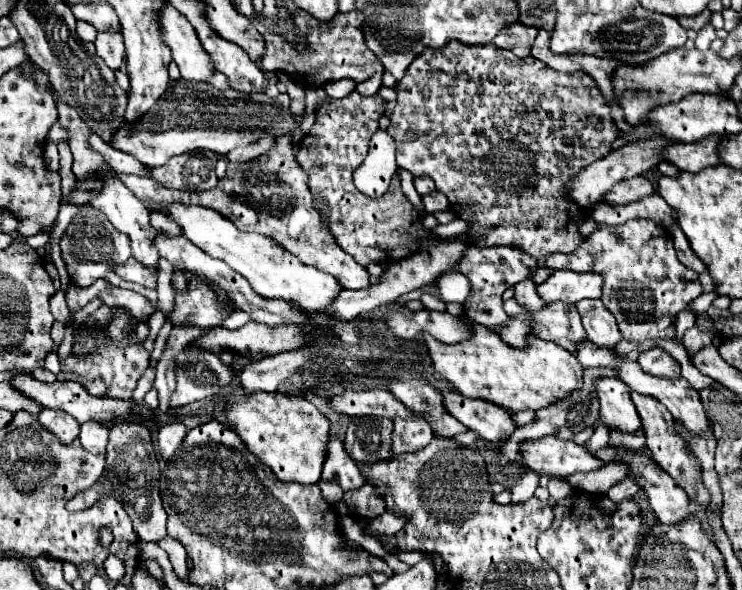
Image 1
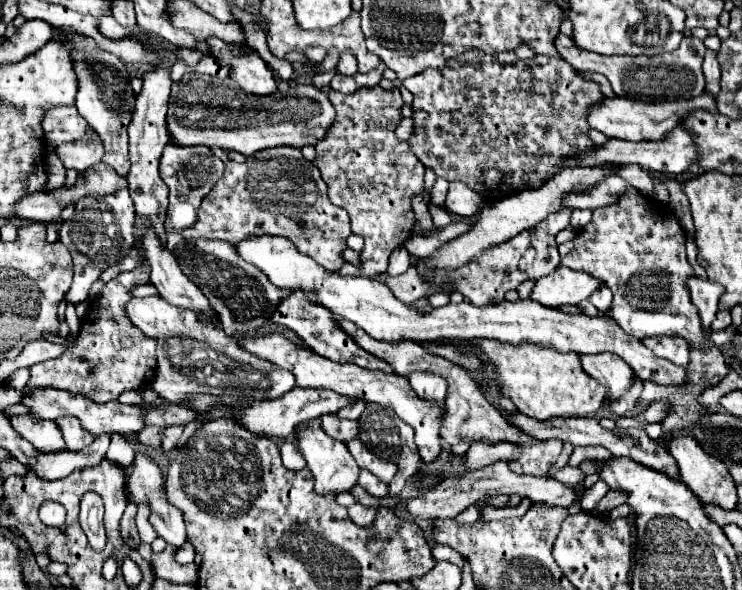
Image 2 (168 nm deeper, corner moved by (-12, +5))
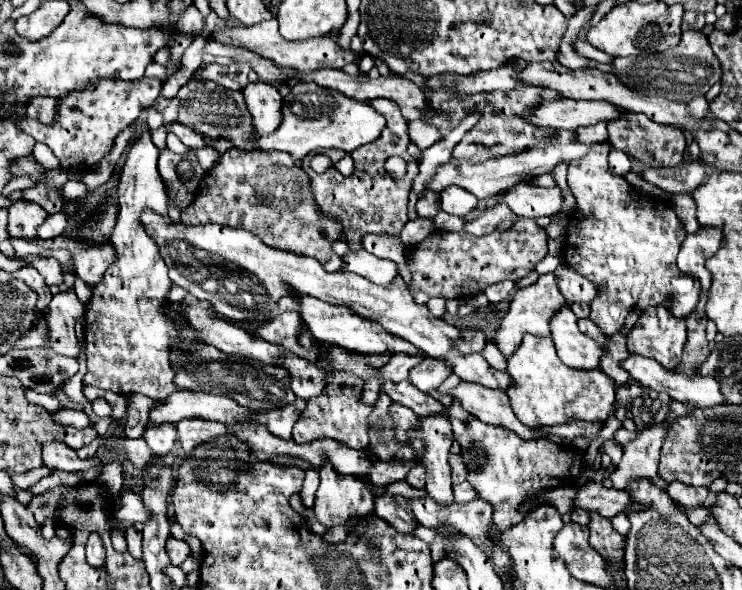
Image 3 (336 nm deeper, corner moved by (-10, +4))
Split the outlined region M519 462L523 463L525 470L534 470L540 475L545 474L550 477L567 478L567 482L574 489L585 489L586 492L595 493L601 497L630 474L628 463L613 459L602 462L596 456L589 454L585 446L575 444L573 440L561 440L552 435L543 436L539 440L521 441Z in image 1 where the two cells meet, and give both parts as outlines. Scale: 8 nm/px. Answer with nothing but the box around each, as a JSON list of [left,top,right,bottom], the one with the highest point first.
[[519,435,603,479],[567,459,629,497]]

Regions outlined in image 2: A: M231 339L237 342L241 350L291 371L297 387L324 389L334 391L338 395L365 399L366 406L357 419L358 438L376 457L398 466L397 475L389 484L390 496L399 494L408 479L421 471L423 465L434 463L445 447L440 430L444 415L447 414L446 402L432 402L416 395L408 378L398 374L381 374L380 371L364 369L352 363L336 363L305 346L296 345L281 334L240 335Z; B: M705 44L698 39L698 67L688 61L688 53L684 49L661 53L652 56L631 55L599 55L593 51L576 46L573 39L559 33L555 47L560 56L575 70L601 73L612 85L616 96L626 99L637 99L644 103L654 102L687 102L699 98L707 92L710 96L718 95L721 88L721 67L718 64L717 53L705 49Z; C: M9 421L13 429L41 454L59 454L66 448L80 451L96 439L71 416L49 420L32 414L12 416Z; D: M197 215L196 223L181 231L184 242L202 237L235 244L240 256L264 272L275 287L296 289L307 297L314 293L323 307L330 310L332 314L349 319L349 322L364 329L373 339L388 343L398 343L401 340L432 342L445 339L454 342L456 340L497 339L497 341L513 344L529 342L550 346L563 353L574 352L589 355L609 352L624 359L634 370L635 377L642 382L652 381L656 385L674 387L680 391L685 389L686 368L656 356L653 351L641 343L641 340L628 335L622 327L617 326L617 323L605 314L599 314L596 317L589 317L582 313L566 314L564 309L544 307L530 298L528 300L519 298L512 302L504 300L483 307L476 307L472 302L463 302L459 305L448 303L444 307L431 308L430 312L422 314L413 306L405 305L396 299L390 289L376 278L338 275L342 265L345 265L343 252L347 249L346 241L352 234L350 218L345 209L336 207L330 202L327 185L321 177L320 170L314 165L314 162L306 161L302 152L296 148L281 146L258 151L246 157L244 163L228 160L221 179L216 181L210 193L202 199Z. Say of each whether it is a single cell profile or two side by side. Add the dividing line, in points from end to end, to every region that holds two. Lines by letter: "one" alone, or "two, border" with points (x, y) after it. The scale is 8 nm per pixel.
A: two, border (367, 402), (376, 402), (385, 406), (397, 414), (411, 428), (416, 453), (423, 464)
B: two, border (705, 49), (702, 61), (705, 91)
C: two, border (56, 420), (55, 423), (67, 447)
D: two, border (235, 244), (249, 237), (282, 237), (326, 270), (337, 272)

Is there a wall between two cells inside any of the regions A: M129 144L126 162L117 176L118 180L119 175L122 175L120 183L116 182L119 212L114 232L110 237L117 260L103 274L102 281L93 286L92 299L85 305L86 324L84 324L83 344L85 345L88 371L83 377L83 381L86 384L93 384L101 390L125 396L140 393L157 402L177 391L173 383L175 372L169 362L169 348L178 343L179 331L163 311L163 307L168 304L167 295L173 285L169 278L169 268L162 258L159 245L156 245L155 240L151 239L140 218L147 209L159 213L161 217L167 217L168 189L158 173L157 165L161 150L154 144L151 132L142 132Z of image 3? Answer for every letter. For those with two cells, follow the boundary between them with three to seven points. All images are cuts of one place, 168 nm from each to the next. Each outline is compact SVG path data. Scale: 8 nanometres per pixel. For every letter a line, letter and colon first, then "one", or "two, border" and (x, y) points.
A: one

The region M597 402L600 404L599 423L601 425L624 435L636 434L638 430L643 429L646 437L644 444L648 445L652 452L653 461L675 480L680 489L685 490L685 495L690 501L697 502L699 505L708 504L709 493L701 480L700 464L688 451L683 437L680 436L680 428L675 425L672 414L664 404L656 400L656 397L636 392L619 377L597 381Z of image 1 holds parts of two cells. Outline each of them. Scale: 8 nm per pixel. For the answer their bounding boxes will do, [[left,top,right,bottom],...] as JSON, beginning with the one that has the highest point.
[[597,377,642,434],[629,389,709,505]]

